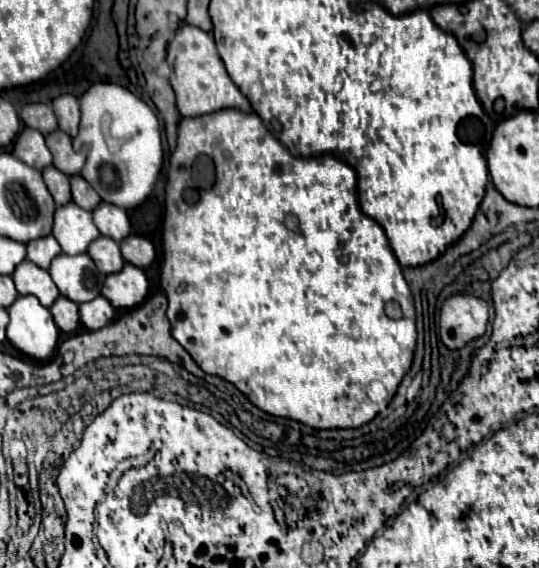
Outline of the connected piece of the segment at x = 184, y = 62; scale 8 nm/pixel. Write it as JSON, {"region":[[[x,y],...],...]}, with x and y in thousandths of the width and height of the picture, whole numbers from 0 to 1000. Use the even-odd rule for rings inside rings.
{"region":[[[340,40],[325,62],[325,69],[310,83],[314,111],[317,111],[317,150],[328,167],[328,192],[340,206],[373,206],[410,192],[443,192],[451,199],[466,199],[466,185],[458,171],[436,153],[421,121],[403,93],[399,69],[391,58],[380,58],[369,48]]]}

